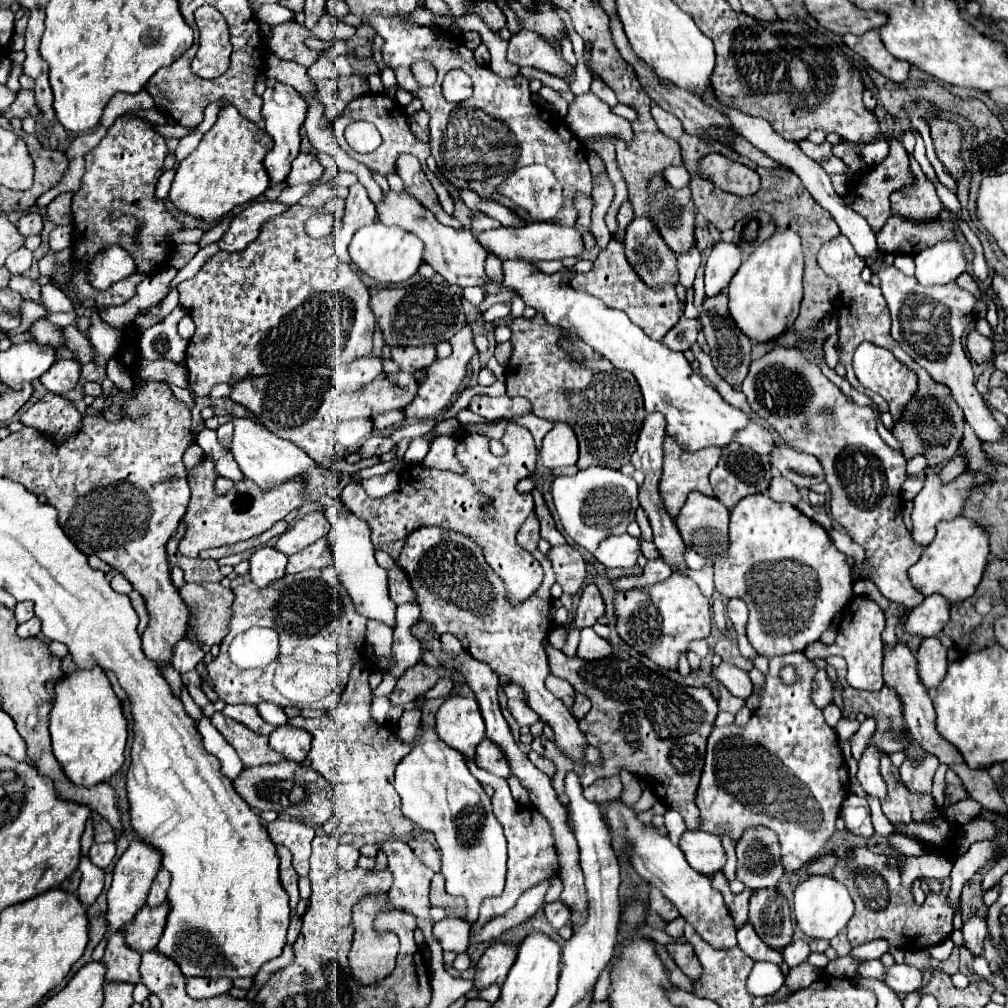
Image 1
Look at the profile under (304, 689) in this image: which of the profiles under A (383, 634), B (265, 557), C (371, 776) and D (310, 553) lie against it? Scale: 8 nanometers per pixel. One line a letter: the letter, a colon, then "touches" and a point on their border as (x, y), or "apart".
A: touches (365, 632)
B: touches (265, 585)
C: touches (345, 685)
D: touches (307, 569)

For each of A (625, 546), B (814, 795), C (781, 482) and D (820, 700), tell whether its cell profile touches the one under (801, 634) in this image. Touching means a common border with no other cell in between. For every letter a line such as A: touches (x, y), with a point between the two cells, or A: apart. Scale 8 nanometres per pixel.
A: apart
B: touches (786, 654)
C: touches (780, 501)
D: apart

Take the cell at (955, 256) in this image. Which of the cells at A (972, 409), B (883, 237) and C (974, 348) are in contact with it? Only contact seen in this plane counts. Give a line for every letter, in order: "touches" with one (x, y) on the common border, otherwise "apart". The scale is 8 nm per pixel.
A: touches (931, 285)
B: touches (933, 245)
C: apart

